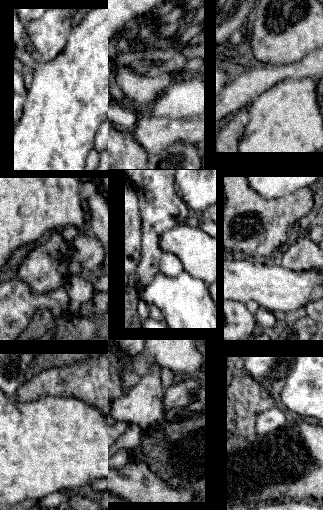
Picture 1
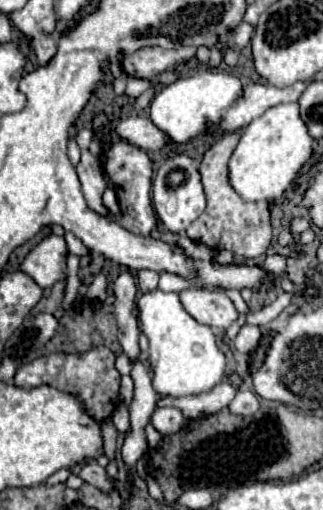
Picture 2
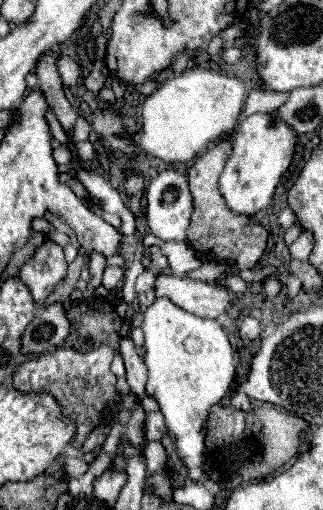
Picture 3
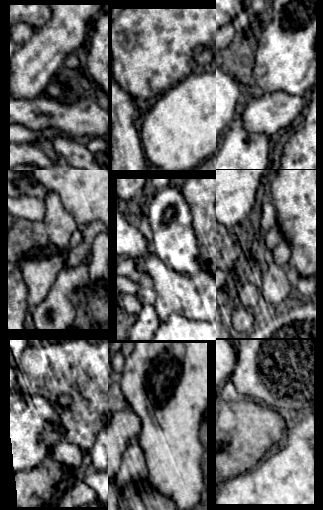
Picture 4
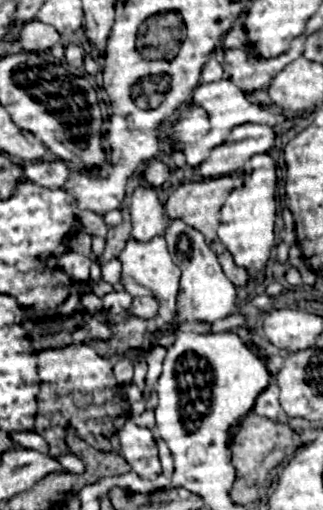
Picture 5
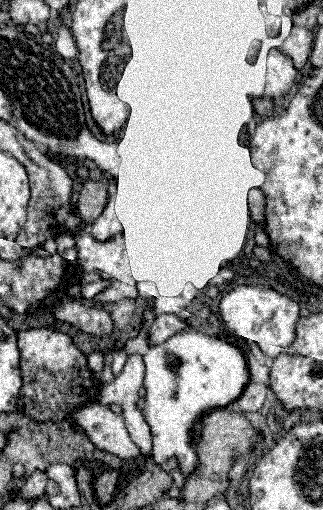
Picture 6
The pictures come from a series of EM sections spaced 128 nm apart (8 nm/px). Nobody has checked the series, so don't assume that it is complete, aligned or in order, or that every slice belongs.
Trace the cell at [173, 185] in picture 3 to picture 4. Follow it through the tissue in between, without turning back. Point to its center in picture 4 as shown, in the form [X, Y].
[174, 243]

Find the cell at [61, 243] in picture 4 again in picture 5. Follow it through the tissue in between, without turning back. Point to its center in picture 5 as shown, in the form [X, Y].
[23, 231]

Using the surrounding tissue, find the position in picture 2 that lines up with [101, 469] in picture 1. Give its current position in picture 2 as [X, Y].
[101, 456]

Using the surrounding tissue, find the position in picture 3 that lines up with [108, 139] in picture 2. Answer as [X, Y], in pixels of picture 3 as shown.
[107, 140]

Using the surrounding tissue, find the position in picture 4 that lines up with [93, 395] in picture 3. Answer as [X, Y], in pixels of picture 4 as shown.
[101, 392]

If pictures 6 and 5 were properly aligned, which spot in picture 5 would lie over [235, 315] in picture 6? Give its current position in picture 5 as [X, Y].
[270, 328]

